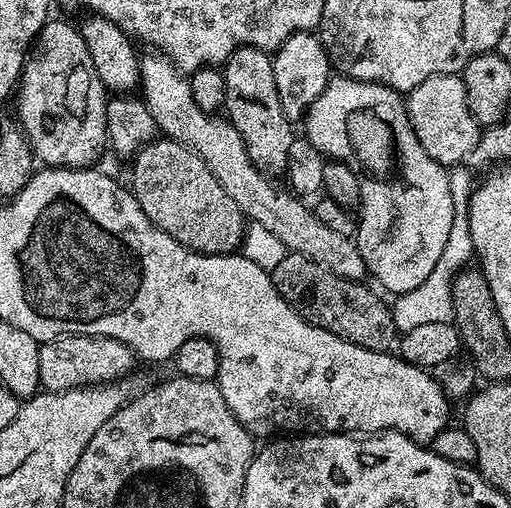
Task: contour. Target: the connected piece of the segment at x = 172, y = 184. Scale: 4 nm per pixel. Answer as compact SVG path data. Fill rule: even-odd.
M159 137L147 143L133 157L132 163L131 183L129 182L131 192L153 225L169 233L179 244L185 245L191 251L206 255L232 254L242 246L246 216L195 151L174 139Z

